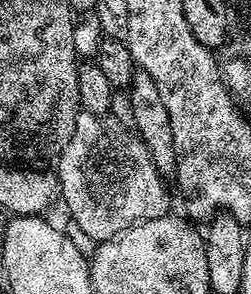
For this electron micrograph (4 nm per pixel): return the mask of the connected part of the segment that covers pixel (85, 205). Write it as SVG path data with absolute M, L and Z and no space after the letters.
M81 111L75 118L71 142L55 160L60 199L69 207L68 215L98 242L171 212L166 177L148 146L126 121L125 124L113 114L96 116Z

